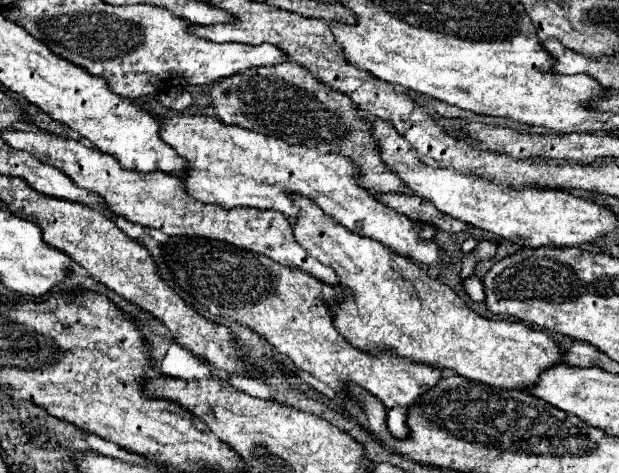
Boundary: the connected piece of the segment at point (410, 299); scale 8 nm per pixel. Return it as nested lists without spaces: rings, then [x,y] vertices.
[[[292,195],[292,197],[296,199],[296,205],[300,207],[298,221],[294,223],[294,237],[296,237],[296,241],[298,241],[312,257],[316,257],[316,259],[318,259],[320,263],[324,263],[324,265],[330,265],[330,267],[338,273],[340,283],[342,283],[346,289],[338,293],[338,301],[340,301],[340,303],[338,303],[338,305],[332,303],[332,309],[334,309],[334,325],[336,325],[336,329],[340,331],[340,335],[346,337],[346,339],[348,339],[354,347],[358,347],[360,351],[366,351],[366,353],[370,353],[370,355],[394,353],[394,355],[398,355],[398,357],[410,359],[412,363],[426,363],[426,365],[432,365],[432,367],[438,367],[438,369],[450,369],[450,371],[454,371],[454,373],[458,373],[458,375],[462,375],[462,377],[466,377],[466,379],[480,381],[480,383],[486,383],[486,385],[490,385],[490,387],[500,387],[500,389],[530,389],[530,387],[534,387],[534,385],[538,383],[540,373],[542,373],[544,369],[550,369],[550,367],[562,363],[564,351],[562,351],[560,345],[558,345],[552,337],[548,337],[544,331],[534,331],[534,329],[530,329],[528,325],[524,325],[524,323],[520,323],[520,321],[506,321],[506,319],[496,319],[496,321],[494,321],[494,319],[486,319],[486,317],[478,315],[478,313],[476,313],[470,305],[466,305],[448,285],[442,285],[440,281],[430,279],[430,277],[426,275],[426,271],[424,271],[422,267],[418,267],[416,263],[412,263],[410,259],[406,259],[406,257],[398,255],[398,253],[390,251],[388,247],[384,247],[384,245],[380,245],[380,243],[376,243],[376,241],[372,241],[372,239],[360,237],[360,235],[348,231],[346,227],[334,223],[334,221],[332,221],[328,215],[324,215],[324,211],[322,211],[320,207],[316,207],[316,203],[312,203],[310,199],[304,199],[304,197],[298,197],[298,195]]]

